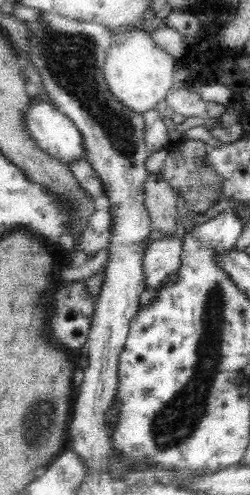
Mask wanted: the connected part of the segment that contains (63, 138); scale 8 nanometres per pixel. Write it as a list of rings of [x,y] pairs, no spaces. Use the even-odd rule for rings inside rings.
[[[33,98],[29,109],[23,115],[26,132],[33,142],[51,157],[67,165],[86,157],[81,134],[77,126],[51,103]]]

